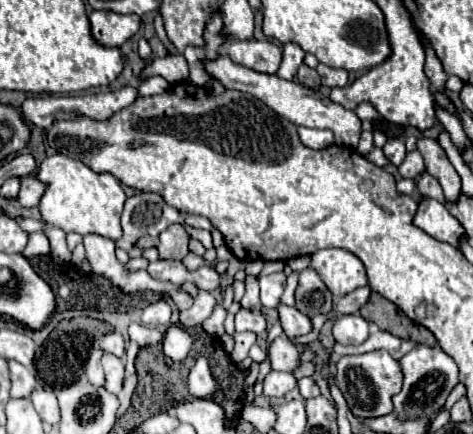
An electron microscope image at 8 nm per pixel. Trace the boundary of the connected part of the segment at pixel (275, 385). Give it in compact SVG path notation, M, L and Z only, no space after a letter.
M271 371L263 381L263 393L265 397L283 397L297 385L297 379L291 373Z

